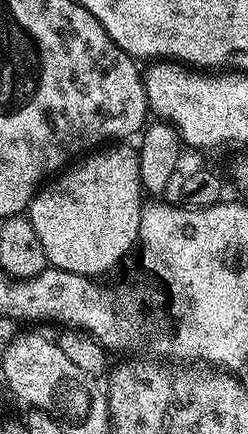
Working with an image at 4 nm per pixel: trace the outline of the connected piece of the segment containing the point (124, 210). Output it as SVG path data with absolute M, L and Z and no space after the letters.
M107 146L102 150L92 151L55 178L60 180L52 179L46 186L40 187L31 199L31 207L25 215L33 222L37 238L41 238L41 250L45 250L50 267L88 278L103 278L99 276L105 275L110 268L117 267L130 254L131 247L134 244L136 247L141 236L139 223L145 207L145 193L141 182L138 151L134 147L123 147L127 146Z

